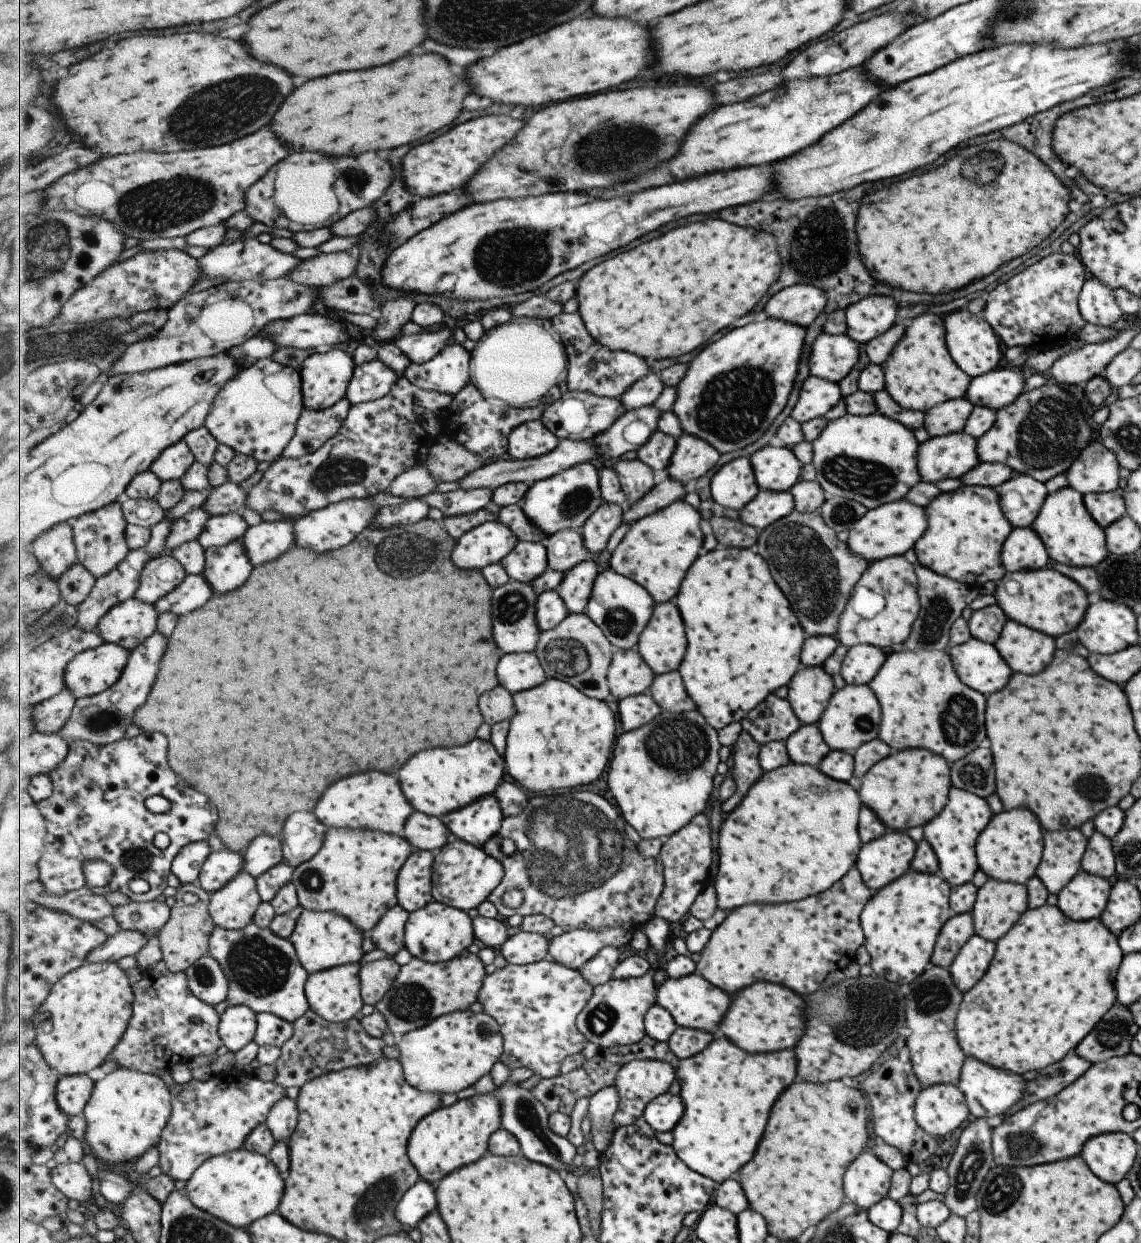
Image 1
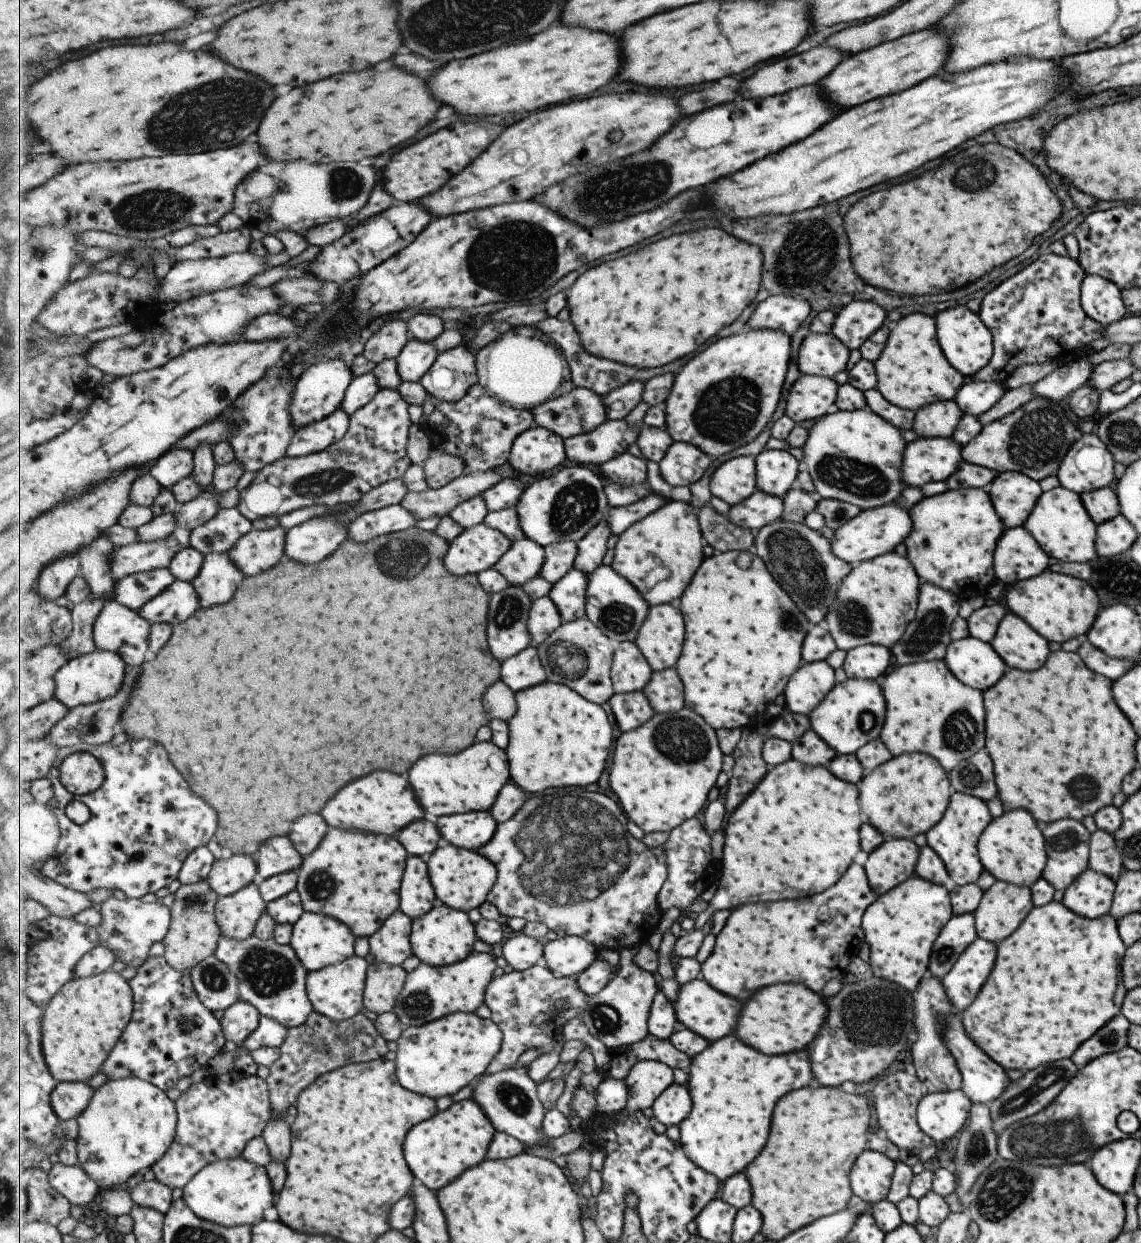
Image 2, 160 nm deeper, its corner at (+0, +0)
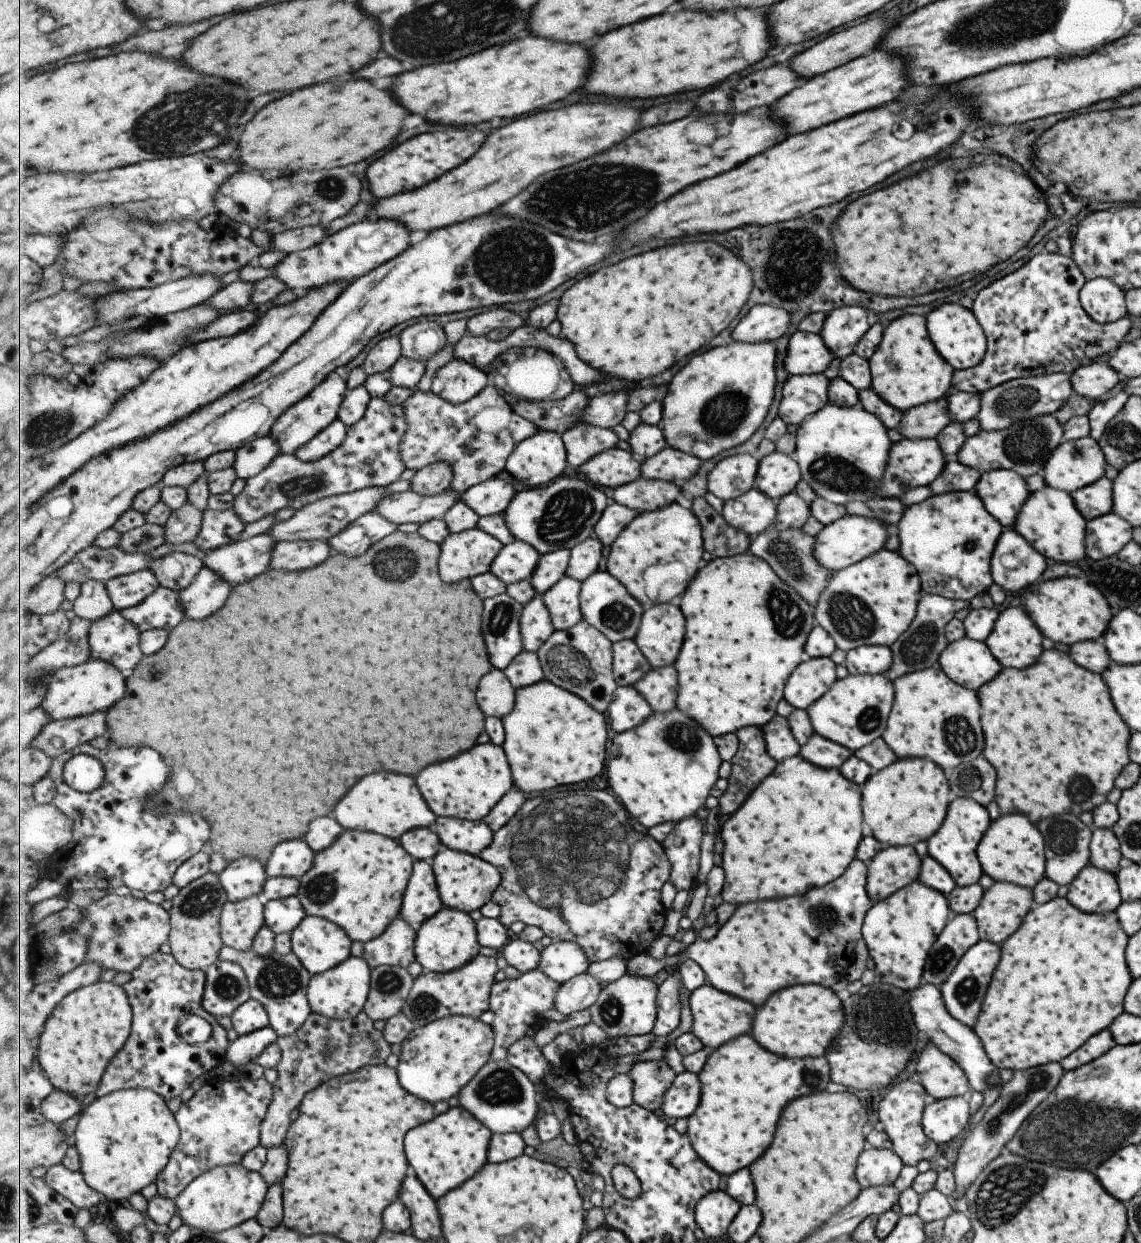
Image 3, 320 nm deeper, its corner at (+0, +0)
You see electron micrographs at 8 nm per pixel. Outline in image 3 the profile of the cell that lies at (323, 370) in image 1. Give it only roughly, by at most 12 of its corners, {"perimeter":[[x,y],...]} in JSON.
{"perimeter":[[333,371],[270,432],[295,455],[339,418],[348,381]]}

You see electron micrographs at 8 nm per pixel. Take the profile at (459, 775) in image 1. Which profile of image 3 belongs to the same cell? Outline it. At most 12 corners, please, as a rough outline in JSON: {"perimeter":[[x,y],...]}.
{"perimeter":[[476,744],[416,777],[438,817],[483,821],[516,788],[503,747]]}

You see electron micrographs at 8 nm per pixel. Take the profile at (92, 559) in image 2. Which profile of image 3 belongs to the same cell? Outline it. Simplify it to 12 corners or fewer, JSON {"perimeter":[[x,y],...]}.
{"perimeter":[[82,585],[76,616],[92,624],[115,610],[107,586]]}

